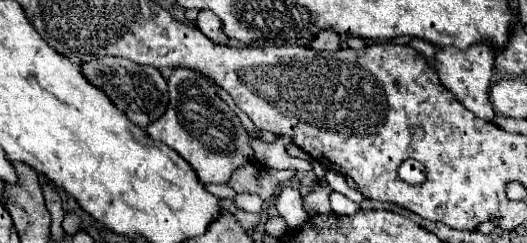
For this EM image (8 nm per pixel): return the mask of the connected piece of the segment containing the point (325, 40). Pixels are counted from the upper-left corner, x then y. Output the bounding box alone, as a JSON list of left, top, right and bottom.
[308,30,340,50]

